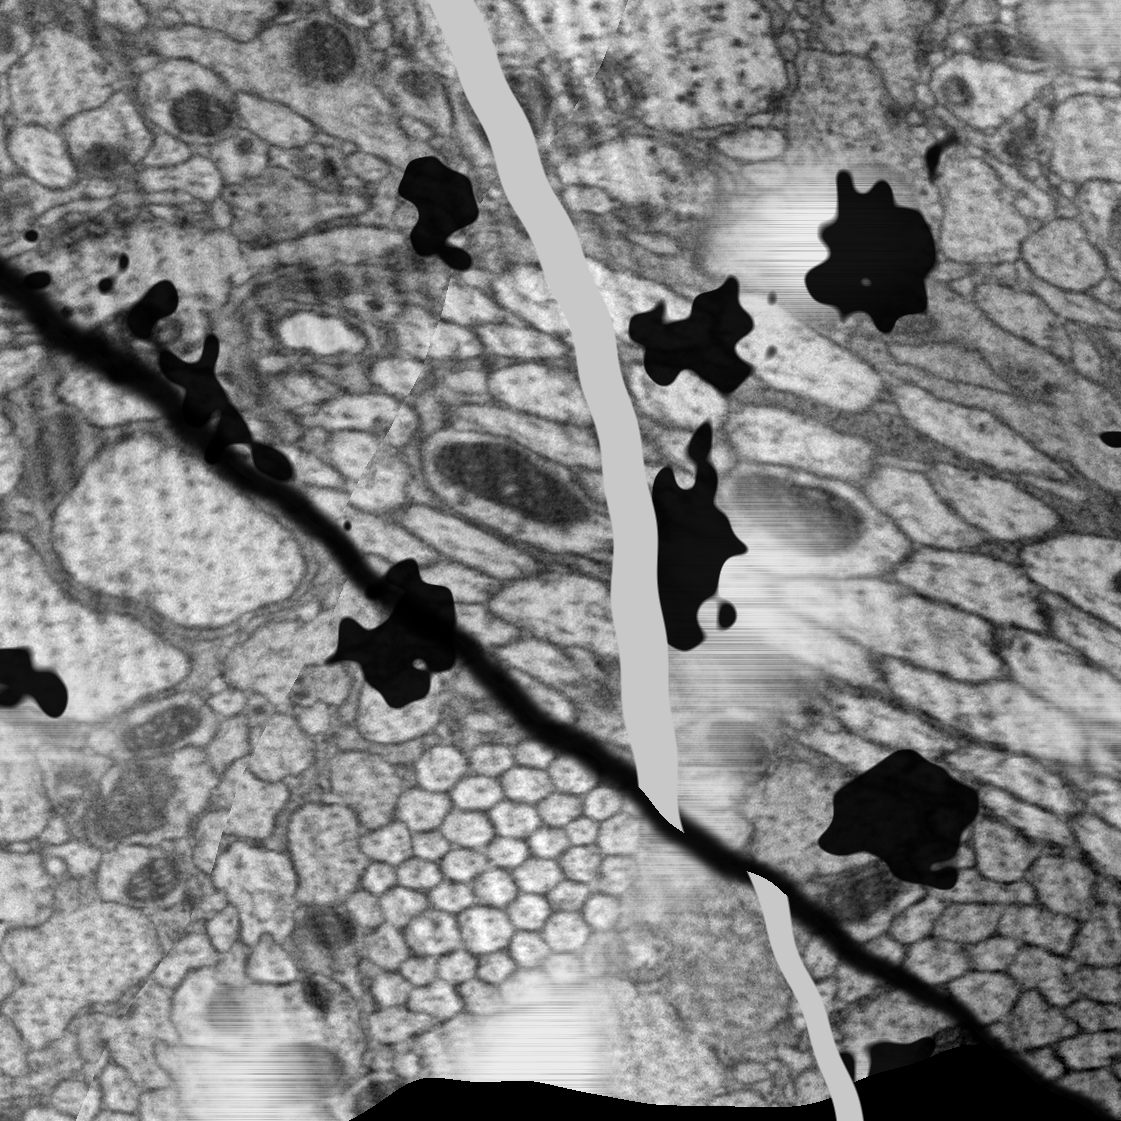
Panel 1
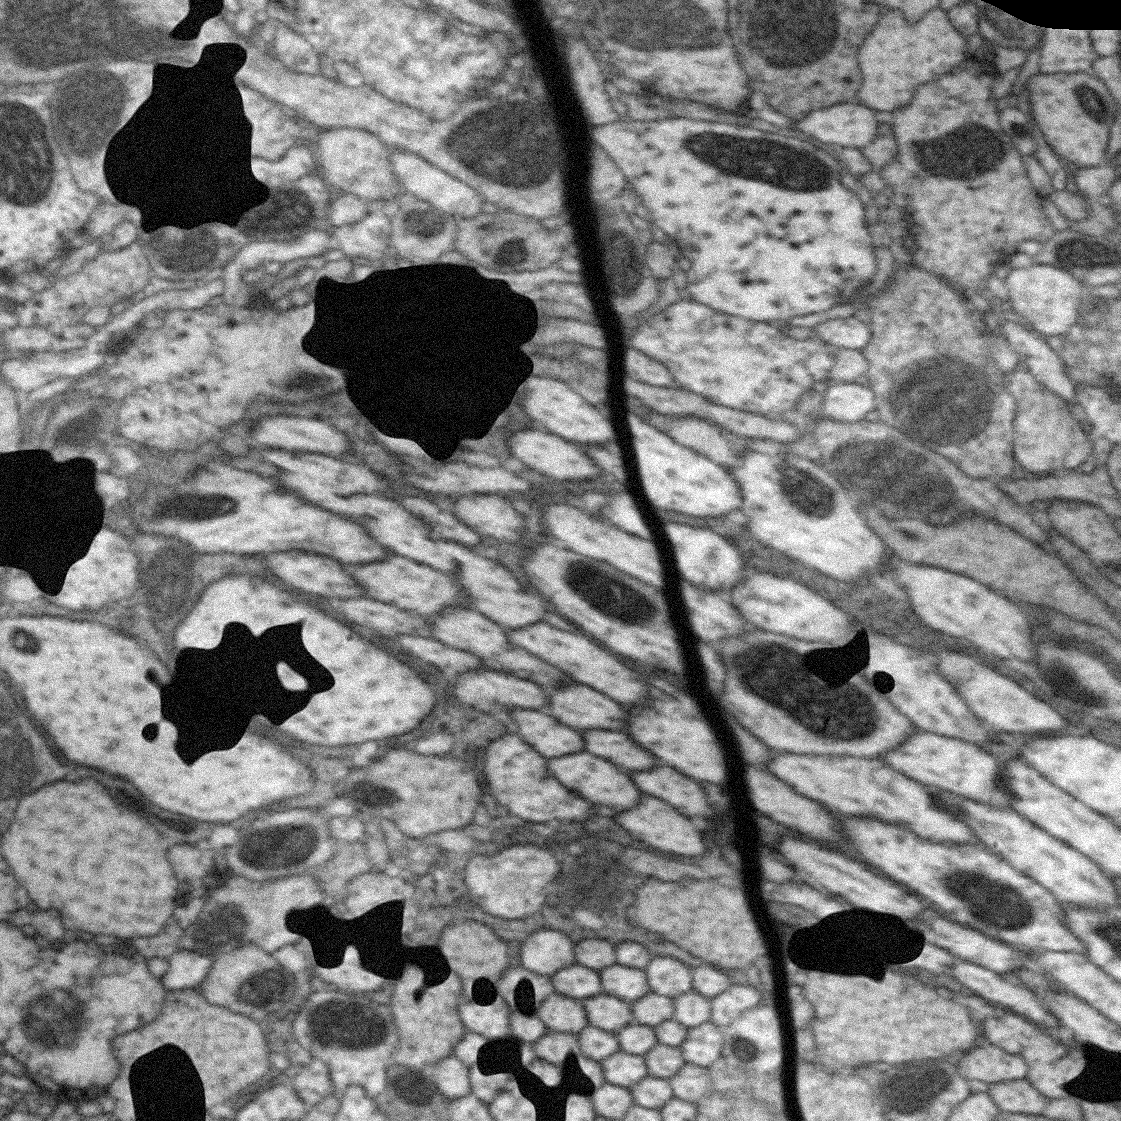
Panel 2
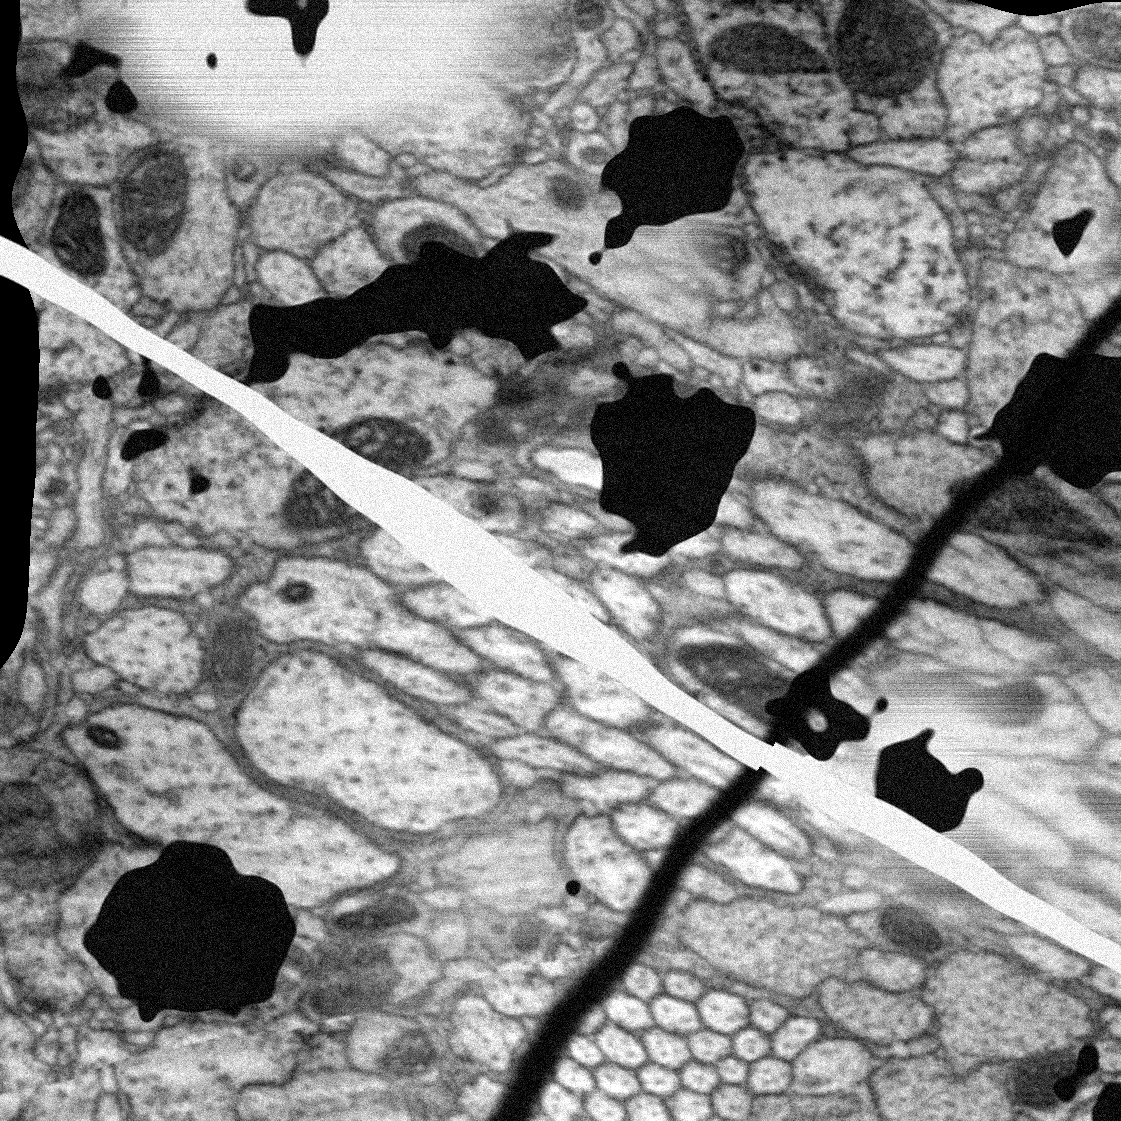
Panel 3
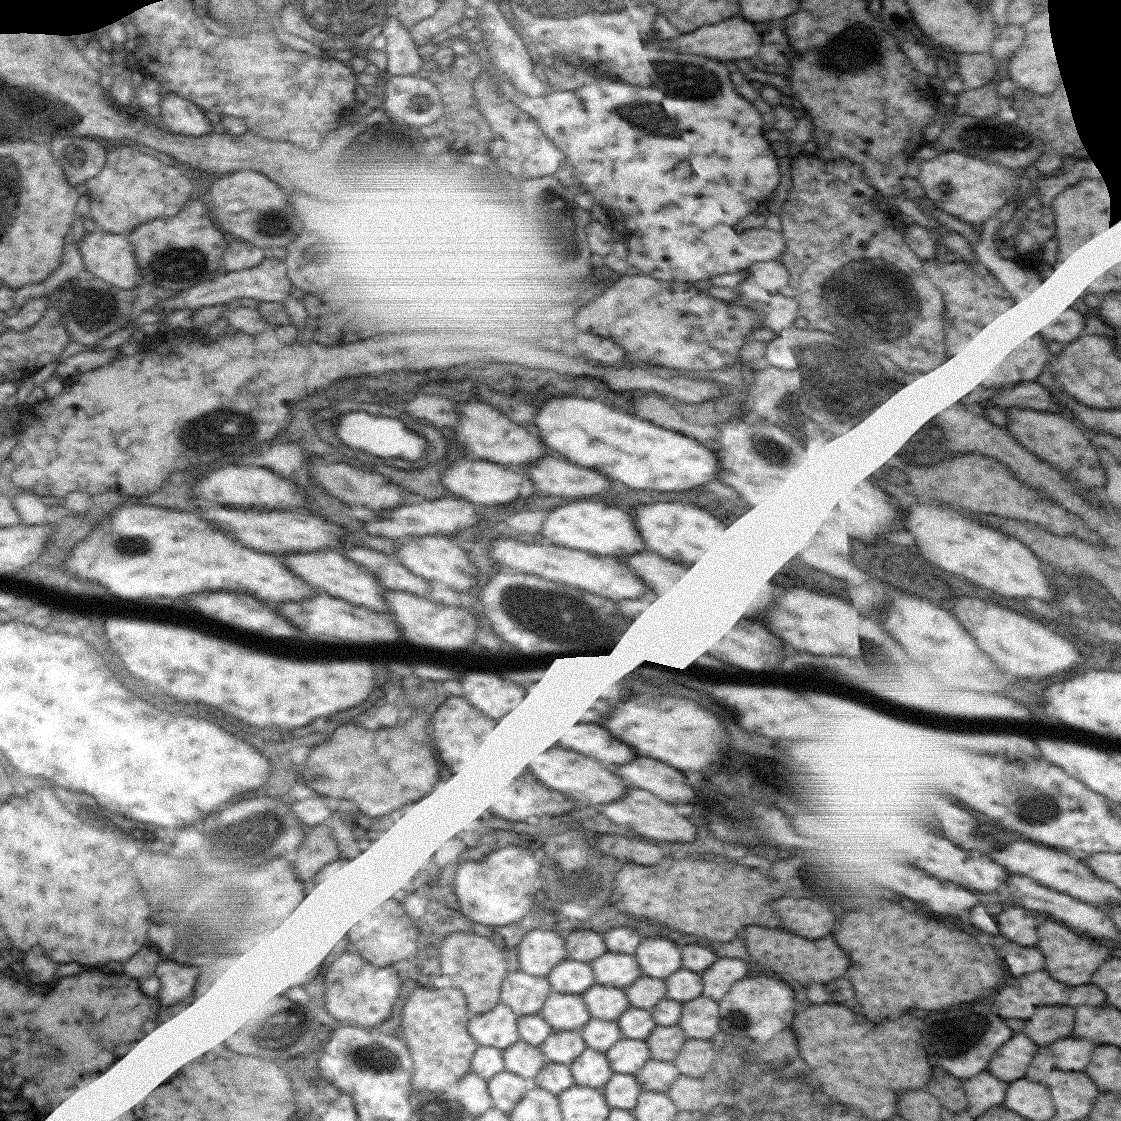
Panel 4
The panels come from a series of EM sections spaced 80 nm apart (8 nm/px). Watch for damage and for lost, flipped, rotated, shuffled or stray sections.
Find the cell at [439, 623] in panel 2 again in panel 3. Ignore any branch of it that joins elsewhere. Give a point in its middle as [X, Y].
[606, 744]

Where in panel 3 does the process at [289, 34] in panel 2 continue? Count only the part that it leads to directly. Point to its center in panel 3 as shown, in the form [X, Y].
[361, 155]

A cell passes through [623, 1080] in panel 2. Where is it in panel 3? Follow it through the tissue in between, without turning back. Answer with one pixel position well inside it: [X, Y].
[694, 1110]

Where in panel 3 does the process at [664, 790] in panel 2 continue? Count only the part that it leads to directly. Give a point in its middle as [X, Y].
[768, 826]

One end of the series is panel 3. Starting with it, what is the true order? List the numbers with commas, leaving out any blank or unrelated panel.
3, 1, 4, 2

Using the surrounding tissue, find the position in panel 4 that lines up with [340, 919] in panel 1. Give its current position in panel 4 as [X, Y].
[449, 1103]

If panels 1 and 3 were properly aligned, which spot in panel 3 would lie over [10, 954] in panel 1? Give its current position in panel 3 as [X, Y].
[248, 1119]

